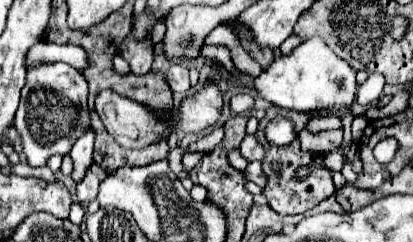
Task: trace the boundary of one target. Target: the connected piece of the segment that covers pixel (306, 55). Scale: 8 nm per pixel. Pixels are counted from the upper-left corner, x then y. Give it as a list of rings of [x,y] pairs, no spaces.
[[[314,36],[306,42],[302,42],[300,46],[296,46],[288,56],[276,56],[274,62],[268,68],[262,68],[262,74],[258,74],[254,78],[252,88],[258,92],[258,96],[262,100],[266,100],[278,108],[298,110],[298,112],[318,112],[318,110],[324,110],[330,106],[332,108],[350,108],[354,104],[358,84],[356,84],[354,70],[342,58],[338,58],[320,36]]]

